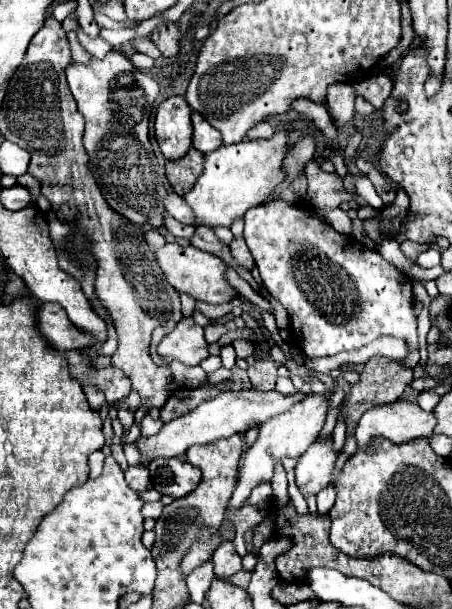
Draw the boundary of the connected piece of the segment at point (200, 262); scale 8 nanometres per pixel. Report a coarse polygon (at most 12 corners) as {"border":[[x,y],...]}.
{"border":[[191,244],[155,250],[167,282],[207,304],[239,292],[223,260]]}

